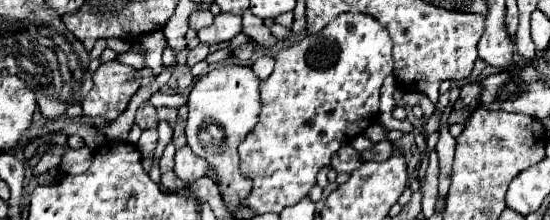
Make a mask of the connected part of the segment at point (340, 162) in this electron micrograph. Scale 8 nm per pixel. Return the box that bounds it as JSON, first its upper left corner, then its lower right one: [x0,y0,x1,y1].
[331,146,363,172]

